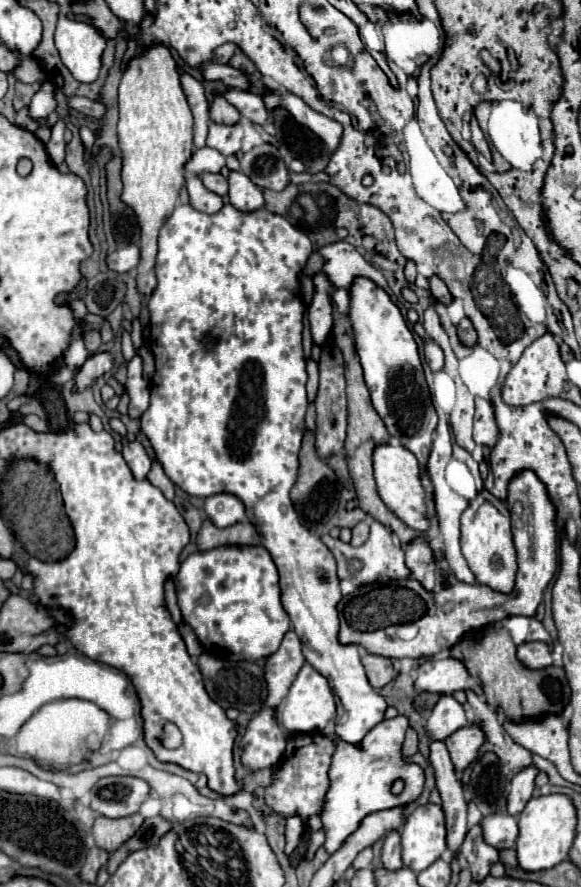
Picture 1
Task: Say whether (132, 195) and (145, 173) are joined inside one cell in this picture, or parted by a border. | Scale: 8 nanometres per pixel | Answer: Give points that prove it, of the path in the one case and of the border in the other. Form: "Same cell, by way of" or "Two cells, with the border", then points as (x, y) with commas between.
Same cell, by way of (139, 190)

